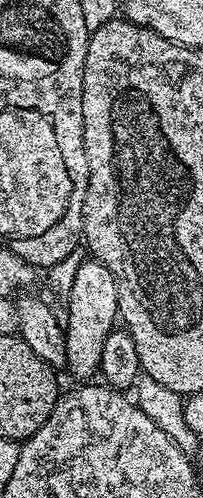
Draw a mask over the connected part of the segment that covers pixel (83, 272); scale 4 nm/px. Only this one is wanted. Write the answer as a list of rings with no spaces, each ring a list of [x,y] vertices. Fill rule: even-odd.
[[[82,259],[79,270],[75,270],[75,280],[71,282],[67,299],[69,317],[66,315],[63,320],[67,350],[65,368],[77,379],[74,381],[89,382],[98,375],[103,358],[103,342],[107,342],[107,334],[115,331],[119,320],[119,290],[115,286],[115,274],[107,270],[102,260]]]

